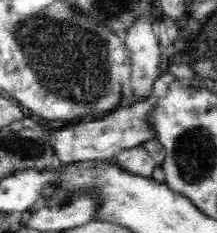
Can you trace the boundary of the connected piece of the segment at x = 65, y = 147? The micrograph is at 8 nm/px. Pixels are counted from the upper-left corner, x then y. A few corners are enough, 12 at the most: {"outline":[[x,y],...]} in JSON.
{"outline":[[150,99],[43,129],[59,167],[112,161],[154,141]]}

